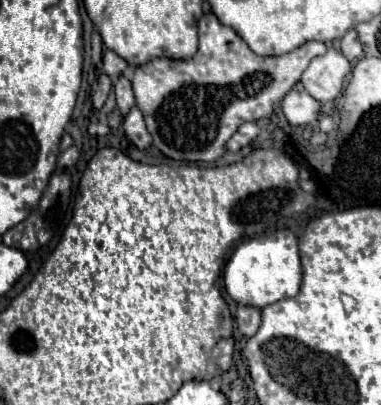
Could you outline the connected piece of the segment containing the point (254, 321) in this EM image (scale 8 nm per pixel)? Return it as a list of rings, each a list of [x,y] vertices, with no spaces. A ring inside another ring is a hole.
[[[239,306],[237,314],[235,314],[235,322],[237,322],[239,332],[249,338],[249,336],[253,336],[259,330],[261,312],[257,308],[243,308],[243,306]]]

